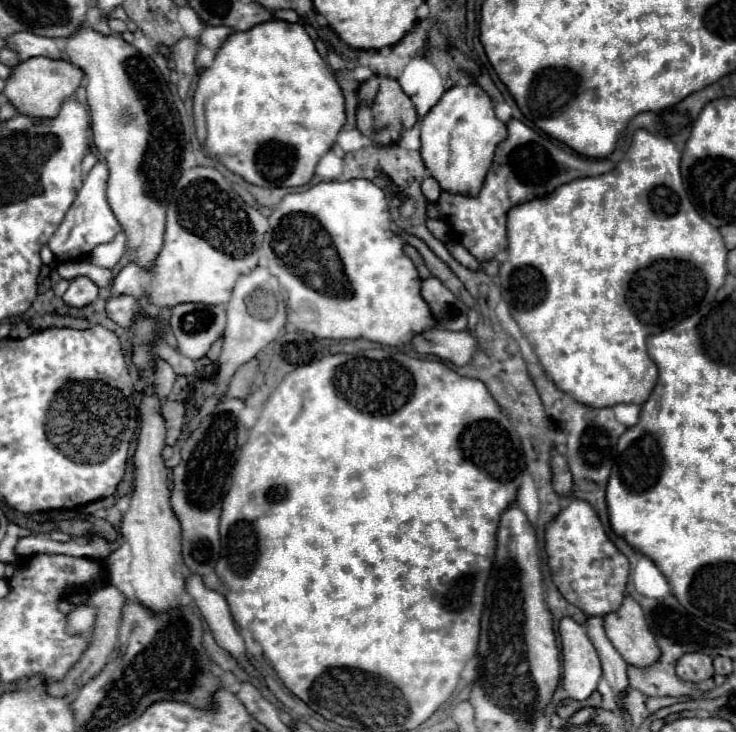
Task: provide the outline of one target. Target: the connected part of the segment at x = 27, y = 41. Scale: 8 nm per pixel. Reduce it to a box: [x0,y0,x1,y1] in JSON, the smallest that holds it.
[7,33,67,61]

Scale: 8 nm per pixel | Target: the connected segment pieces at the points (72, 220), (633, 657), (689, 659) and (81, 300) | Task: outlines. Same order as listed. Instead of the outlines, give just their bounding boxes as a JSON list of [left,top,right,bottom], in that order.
[[49,161,121,261],[603,595,659,667],[677,653,715,683],[63,277,99,307]]

